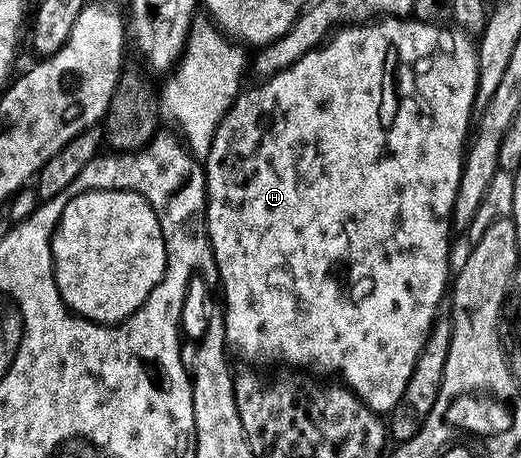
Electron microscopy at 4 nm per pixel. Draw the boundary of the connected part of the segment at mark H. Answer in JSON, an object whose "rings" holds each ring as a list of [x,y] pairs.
{"rings":[[[382,17],[377,21],[367,21],[361,25],[346,25],[335,30],[321,45],[313,47],[308,53],[304,53],[295,63],[288,65],[282,71],[273,72],[258,83],[255,87],[247,86],[239,90],[229,109],[224,113],[216,133],[212,137],[212,145],[208,149],[208,157],[204,160],[206,172],[206,209],[204,212],[205,228],[210,240],[212,263],[218,266],[218,275],[222,278],[222,287],[226,290],[226,303],[224,302],[224,314],[226,324],[226,342],[231,348],[243,351],[250,359],[258,359],[265,351],[279,351],[286,363],[294,367],[315,367],[318,371],[335,371],[345,386],[349,387],[371,411],[388,413],[400,401],[404,393],[404,385],[408,383],[408,377],[412,375],[412,369],[422,352],[422,346],[426,343],[426,336],[430,332],[436,316],[439,314],[438,302],[443,302],[448,291],[448,276],[450,271],[450,235],[452,236],[451,211],[454,199],[457,197],[458,182],[461,180],[464,158],[464,146],[468,141],[466,129],[472,123],[470,110],[476,107],[478,94],[478,56],[472,43],[453,35],[451,28],[439,25],[434,21],[419,21],[413,17]]]}

